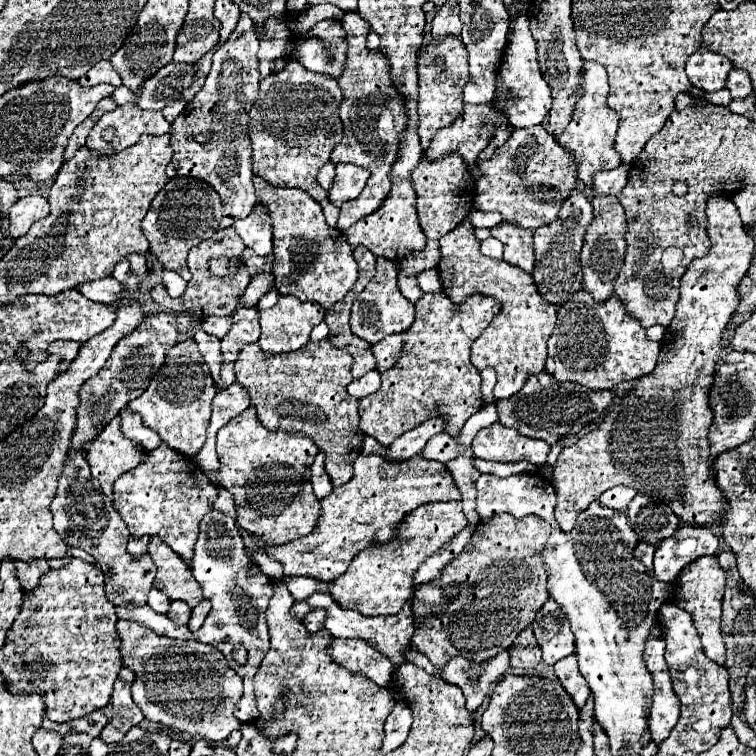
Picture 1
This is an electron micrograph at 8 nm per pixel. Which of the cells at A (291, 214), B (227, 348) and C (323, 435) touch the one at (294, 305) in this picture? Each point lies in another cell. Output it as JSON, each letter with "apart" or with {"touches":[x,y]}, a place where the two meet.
{"A":{"touches":[304,300]},"B":{"touches":[259,326]},"C":{"touches":[279,353]}}

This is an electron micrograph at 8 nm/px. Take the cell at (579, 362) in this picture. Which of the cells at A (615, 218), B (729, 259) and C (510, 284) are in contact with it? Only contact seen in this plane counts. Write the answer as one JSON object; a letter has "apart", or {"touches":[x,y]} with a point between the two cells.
{"A":{"touches":[592,296]},"B":{"touches":[655,363]},"C":{"touches":[549,337]}}

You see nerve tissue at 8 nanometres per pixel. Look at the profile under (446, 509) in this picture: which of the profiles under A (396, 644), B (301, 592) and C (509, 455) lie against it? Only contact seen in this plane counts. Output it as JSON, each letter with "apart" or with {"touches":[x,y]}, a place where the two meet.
{"A":{"touches":[366,614]},"B":{"touches":[329,589]},"C":"apart"}

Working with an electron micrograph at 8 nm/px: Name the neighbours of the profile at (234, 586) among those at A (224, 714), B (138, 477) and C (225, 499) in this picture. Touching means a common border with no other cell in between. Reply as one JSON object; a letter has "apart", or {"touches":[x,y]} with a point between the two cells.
{"A":{"touches":[203,642]},"B":{"touches":[197,535]},"C":{"touches":[224,512]}}

